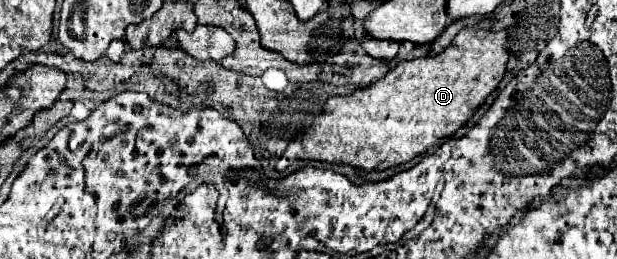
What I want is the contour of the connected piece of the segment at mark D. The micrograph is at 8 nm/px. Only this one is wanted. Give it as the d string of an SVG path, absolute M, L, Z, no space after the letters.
M463 28L451 42L447 50L435 56L403 60L381 80L369 84L367 88L355 90L347 96L329 98L323 106L323 112L311 122L303 136L295 138L283 158L293 160L319 160L319 162L335 162L349 164L361 170L385 170L391 166L399 166L409 162L411 158L423 154L431 144L441 138L453 136L461 126L469 122L475 110L487 100L487 96L497 88L499 80L505 74L507 50L505 50L507 32L491 32L491 30L473 30Z

